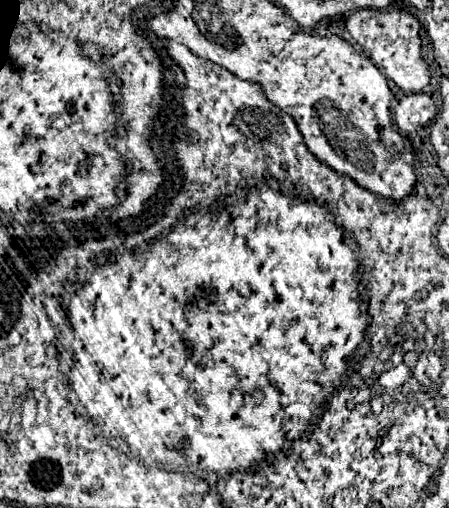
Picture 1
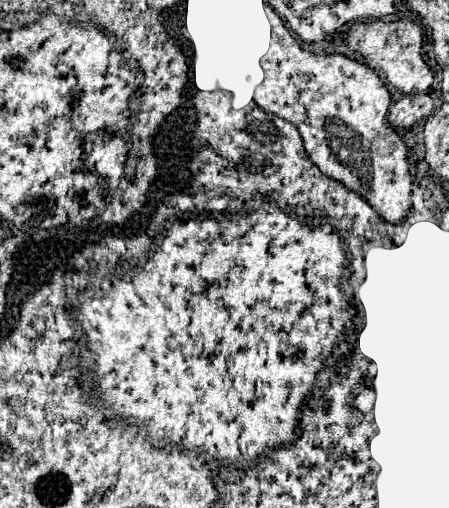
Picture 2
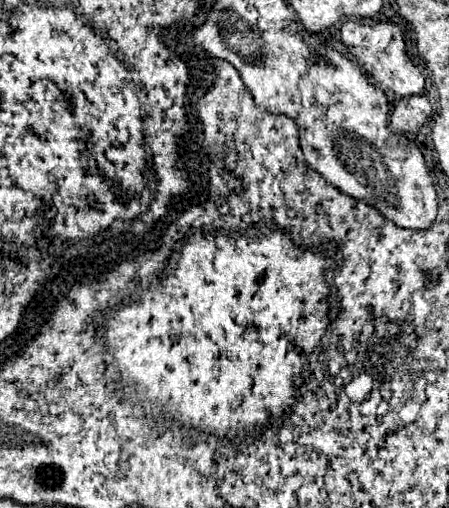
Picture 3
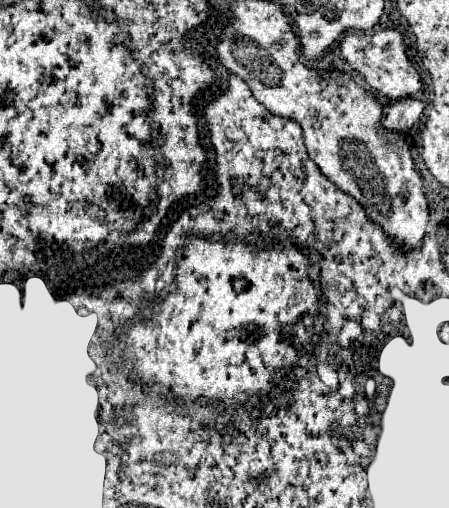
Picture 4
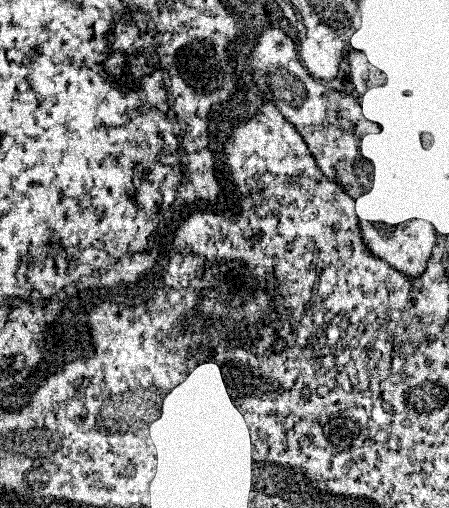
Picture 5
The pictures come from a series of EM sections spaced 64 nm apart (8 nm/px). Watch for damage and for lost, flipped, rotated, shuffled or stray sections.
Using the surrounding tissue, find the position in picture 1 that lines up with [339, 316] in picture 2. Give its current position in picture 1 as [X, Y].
[341, 320]

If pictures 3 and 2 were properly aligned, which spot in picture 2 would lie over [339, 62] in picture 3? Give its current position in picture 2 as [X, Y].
[343, 74]

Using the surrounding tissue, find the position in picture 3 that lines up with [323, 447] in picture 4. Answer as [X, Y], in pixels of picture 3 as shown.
[321, 441]

